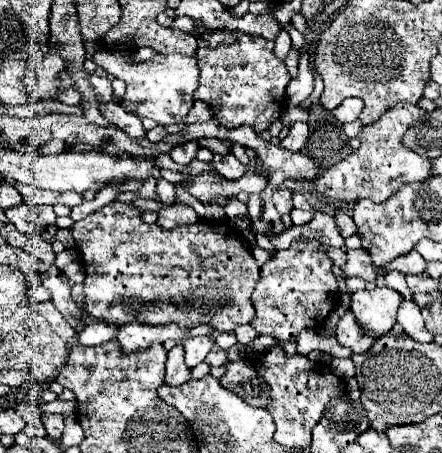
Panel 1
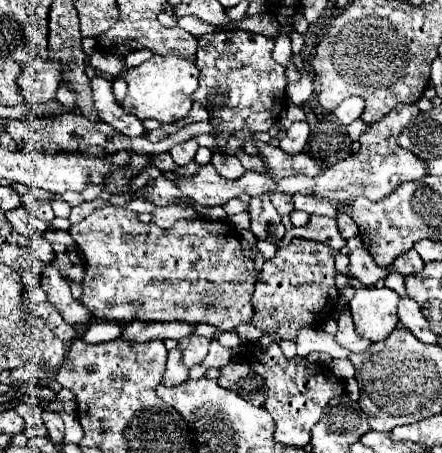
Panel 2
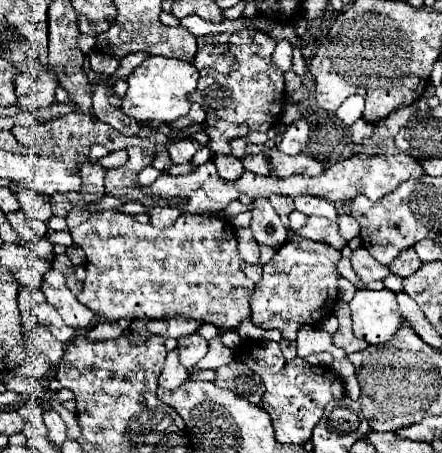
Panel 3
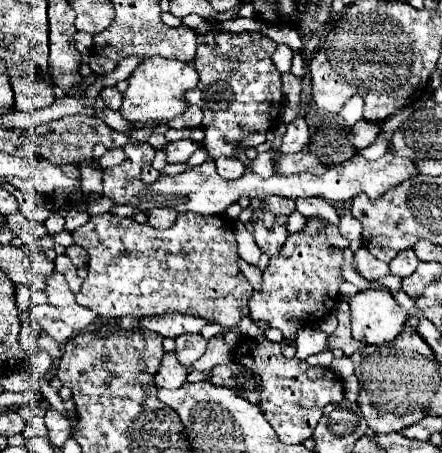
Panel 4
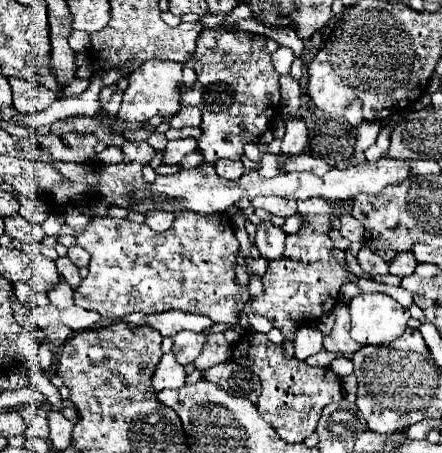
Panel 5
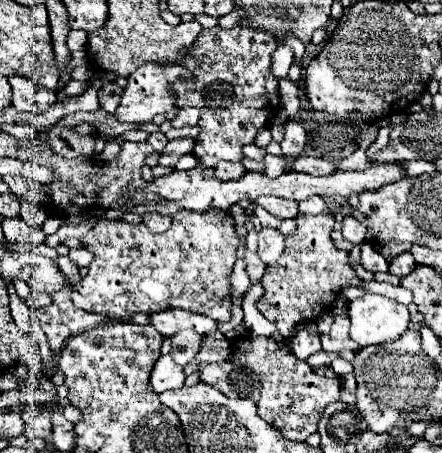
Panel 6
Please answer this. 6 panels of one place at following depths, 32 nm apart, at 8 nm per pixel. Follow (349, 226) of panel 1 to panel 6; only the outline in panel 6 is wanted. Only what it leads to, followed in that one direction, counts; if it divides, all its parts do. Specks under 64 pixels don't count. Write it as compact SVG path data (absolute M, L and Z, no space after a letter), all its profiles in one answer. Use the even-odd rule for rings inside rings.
M346 216L342 222L342 236L354 244L362 244L366 240L366 228L352 216Z

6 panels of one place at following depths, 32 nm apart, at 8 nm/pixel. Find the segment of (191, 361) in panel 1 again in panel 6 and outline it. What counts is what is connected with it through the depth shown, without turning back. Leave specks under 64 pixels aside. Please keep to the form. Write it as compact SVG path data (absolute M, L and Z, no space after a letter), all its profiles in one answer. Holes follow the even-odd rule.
M180 330L174 336L170 336L170 344L172 344L170 354L174 362L180 366L186 366L198 354L200 342L202 342L202 336L192 330Z

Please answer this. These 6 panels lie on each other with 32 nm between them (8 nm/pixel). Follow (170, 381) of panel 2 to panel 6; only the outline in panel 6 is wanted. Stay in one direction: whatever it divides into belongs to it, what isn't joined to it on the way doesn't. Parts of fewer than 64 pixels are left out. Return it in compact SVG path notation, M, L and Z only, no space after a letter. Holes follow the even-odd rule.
M170 354L160 356L150 372L150 388L156 394L162 394L166 390L176 390L184 386L184 370L172 360Z

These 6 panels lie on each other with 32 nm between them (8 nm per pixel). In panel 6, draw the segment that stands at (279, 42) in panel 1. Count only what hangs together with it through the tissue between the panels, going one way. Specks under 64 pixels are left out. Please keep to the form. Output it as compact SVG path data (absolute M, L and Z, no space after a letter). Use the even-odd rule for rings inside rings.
M280 44L276 50L274 50L274 54L272 54L272 72L274 72L274 76L278 78L278 80L282 80L282 78L286 78L286 74L288 74L288 68L292 66L292 50L288 48L288 46L284 46L284 44Z

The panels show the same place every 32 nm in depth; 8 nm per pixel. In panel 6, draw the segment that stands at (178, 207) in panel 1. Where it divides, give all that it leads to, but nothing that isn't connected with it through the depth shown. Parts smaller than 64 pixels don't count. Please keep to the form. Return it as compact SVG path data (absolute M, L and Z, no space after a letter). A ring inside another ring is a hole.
M148 212L148 214L142 216L142 222L150 228L150 232L160 234L160 232L164 232L164 230L170 226L172 216L160 216L160 214L156 214L156 212Z

